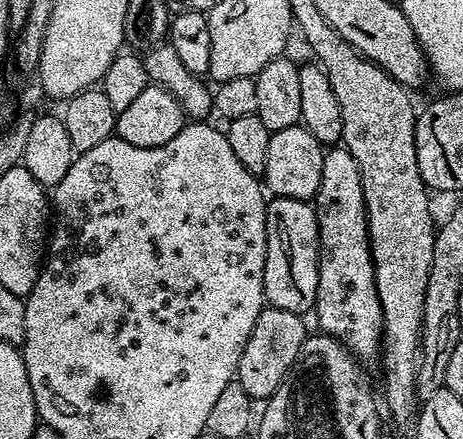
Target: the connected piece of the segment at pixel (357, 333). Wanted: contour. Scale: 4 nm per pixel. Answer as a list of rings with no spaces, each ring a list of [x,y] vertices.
[[[331,147],[323,154],[323,166],[321,167],[321,183],[319,189],[315,192],[313,198],[315,214],[317,215],[317,227],[319,228],[319,282],[317,283],[317,299],[313,310],[313,317],[319,320],[319,325],[324,334],[328,337],[334,337],[335,340],[341,341],[343,346],[350,351],[352,357],[360,362],[366,363],[380,356],[381,338],[383,336],[383,312],[381,311],[381,303],[377,295],[377,287],[375,286],[375,266],[371,263],[371,240],[367,234],[367,208],[365,207],[365,199],[363,198],[363,188],[361,187],[361,171],[357,167],[357,163],[353,159],[353,155],[346,147]]]

